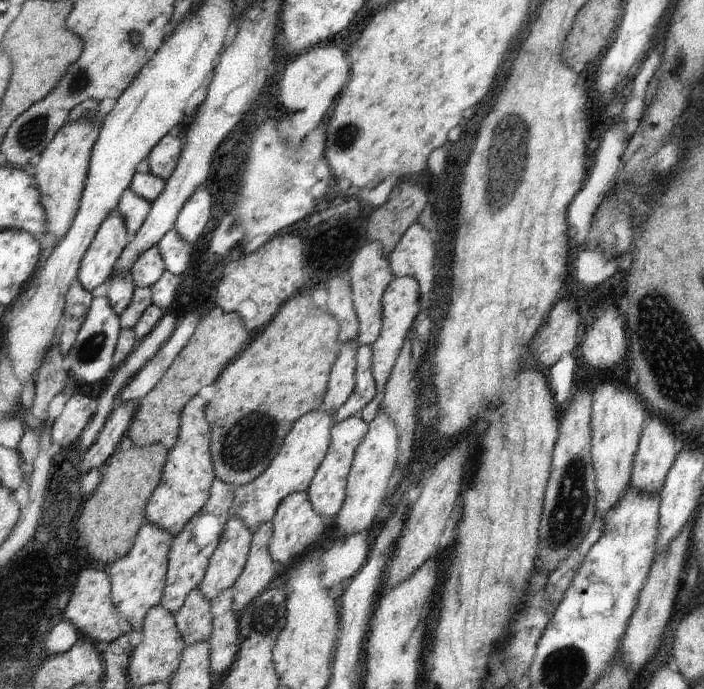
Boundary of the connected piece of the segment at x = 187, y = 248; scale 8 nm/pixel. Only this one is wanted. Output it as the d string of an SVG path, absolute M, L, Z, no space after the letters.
M171 230L159 242L157 248L161 252L166 271L175 276L181 276L189 268L193 246L189 242L185 242L177 230Z

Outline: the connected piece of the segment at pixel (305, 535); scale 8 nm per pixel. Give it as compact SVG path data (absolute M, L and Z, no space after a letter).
M304 491L291 494L281 502L281 507L277 510L272 524L274 534L270 544L271 557L285 570L297 561L297 556L310 551L323 538L323 532L325 532L325 522L321 514L315 512L308 492Z

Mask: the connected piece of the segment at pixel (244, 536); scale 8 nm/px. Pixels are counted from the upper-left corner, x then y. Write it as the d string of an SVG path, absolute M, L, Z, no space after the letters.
M234 515L229 518L228 524L225 524L224 536L221 536L221 543L217 546L212 560L209 560L208 572L200 585L208 600L213 601L221 592L235 587L241 572L244 572L248 564L253 536L249 526L241 518Z

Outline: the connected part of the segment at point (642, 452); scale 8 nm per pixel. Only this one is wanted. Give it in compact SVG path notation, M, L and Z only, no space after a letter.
M648 414L633 456L629 485L637 492L658 496L678 449L671 426Z

